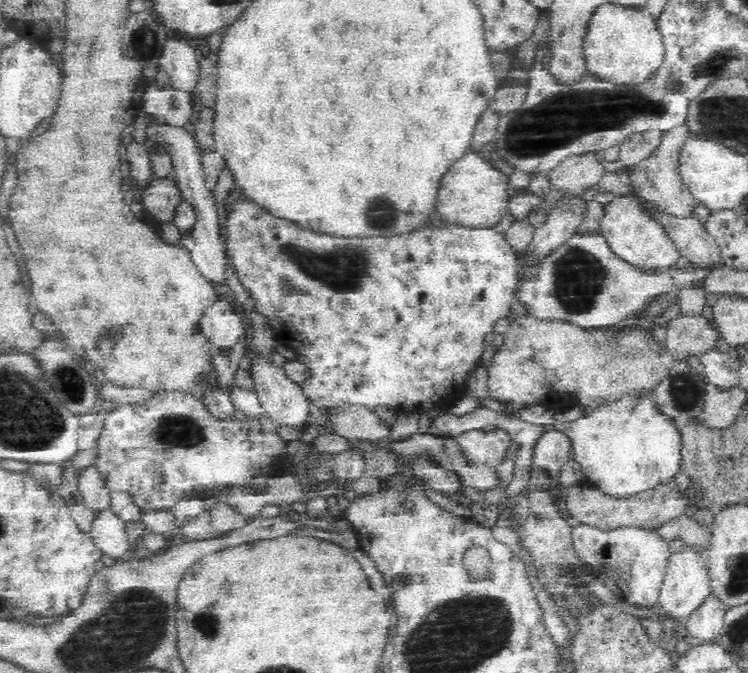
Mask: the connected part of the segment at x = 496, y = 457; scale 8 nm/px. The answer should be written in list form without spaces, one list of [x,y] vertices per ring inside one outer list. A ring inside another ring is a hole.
[[[495,429],[482,431],[473,430],[459,434],[455,439],[469,454],[474,464],[481,466],[496,466],[503,464],[506,450],[511,442],[508,433]]]

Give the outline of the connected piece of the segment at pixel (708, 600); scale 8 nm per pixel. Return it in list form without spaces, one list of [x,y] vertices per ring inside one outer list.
[[[708,594],[682,622],[686,636],[702,640],[703,643],[714,642],[720,636],[727,608],[724,603],[712,594]]]

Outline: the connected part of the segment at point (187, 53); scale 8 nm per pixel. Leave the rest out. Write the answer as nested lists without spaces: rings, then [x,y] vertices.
[[[166,38],[156,60],[157,70],[169,74],[170,86],[188,92],[196,86],[198,60],[199,56],[188,41]]]

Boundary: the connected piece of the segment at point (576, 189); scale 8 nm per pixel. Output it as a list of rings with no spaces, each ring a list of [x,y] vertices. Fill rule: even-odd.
[[[595,153],[565,157],[554,170],[547,173],[552,192],[560,196],[584,194],[599,184],[606,171]]]

